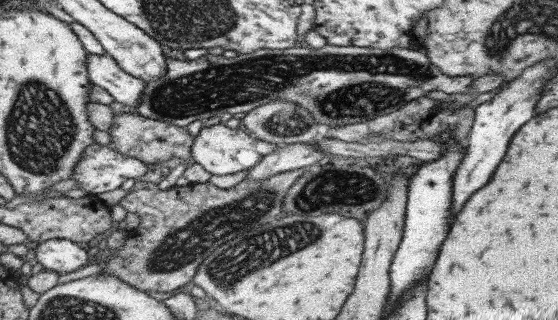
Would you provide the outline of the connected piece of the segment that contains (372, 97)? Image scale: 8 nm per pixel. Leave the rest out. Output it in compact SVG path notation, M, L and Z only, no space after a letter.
M298 43L285 50L261 49L249 54L237 54L233 58L221 55L205 54L195 60L177 60L165 58L165 75L155 81L145 81L143 95L137 105L137 115L154 121L185 127L193 121L205 121L211 117L220 117L223 113L245 114L259 105L281 99L301 105L315 123L327 127L343 127L351 123L369 122L371 119L393 114L402 109L405 103L425 96L427 91L443 93L465 93L475 77L443 75L437 67L429 63L423 51L395 49L371 50L355 47L334 47L325 45L321 49L312 49Z

